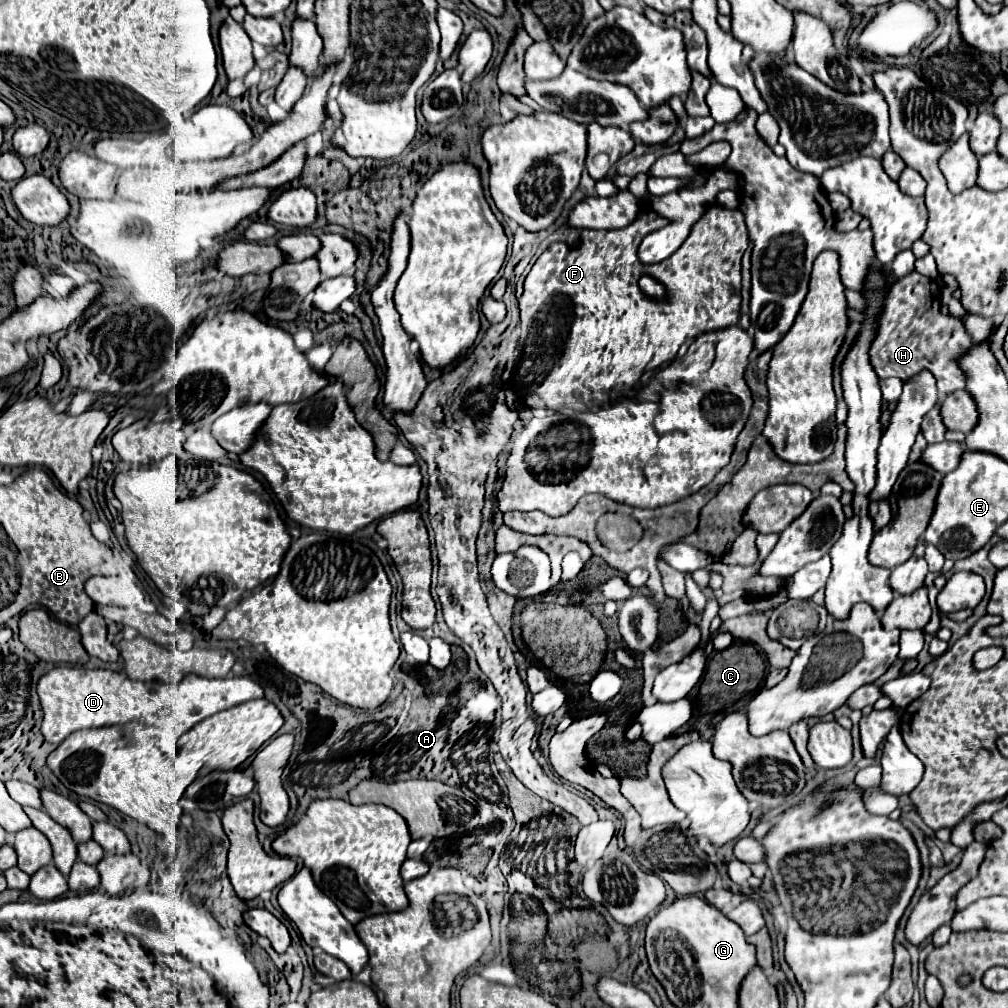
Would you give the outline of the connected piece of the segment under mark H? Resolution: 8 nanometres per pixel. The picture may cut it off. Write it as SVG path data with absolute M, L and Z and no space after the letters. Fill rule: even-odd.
M911 272L895 282L877 318L875 338L869 348L869 362L881 380L897 376L905 382L921 370L929 370L937 380L941 398L967 388L959 358L971 348L971 338L967 336L961 318L941 314L939 296L939 284L919 272Z

